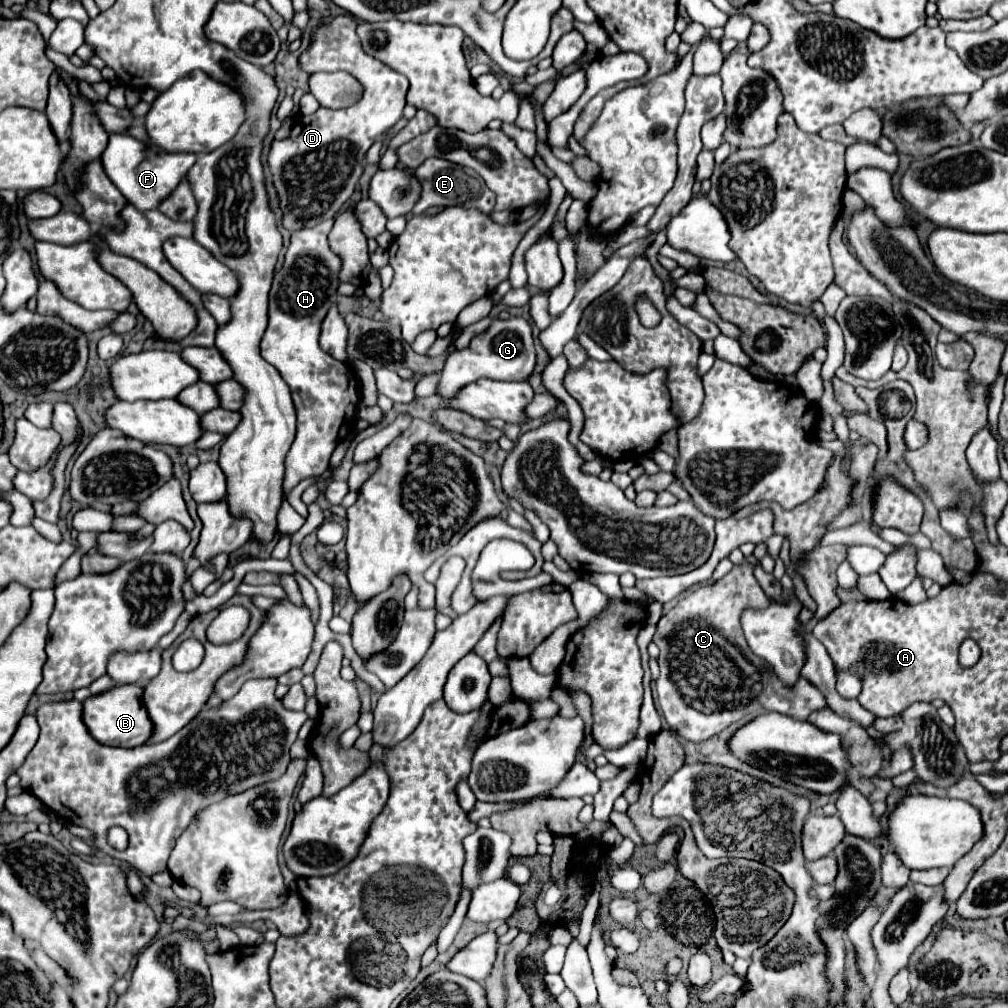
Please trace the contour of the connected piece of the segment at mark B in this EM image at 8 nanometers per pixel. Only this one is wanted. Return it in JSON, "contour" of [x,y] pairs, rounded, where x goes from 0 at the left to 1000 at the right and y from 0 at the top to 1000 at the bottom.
{"contour":[[[118,680],[102,689],[90,691],[82,697],[82,709],[86,723],[98,737],[102,739],[116,739],[116,741],[138,741],[150,733],[152,717],[148,707],[140,695],[142,684],[138,680]]]}

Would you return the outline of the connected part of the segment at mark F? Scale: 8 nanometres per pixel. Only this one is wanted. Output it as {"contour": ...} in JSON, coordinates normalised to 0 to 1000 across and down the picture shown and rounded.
{"contour":[[[110,132],[106,148],[102,150],[102,166],[112,184],[122,191],[122,195],[132,201],[138,209],[154,207],[176,184],[178,178],[195,160],[193,152],[168,152],[168,150],[146,150],[142,152],[142,140],[126,132]]]}

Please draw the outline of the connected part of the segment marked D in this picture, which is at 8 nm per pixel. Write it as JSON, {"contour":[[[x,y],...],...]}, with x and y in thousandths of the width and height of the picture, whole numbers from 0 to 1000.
{"contour":[[[338,15],[332,17],[328,25],[318,25],[309,45],[299,53],[297,63],[305,72],[348,72],[362,86],[358,100],[344,108],[314,108],[311,114],[299,114],[291,122],[285,138],[271,138],[269,142],[265,164],[269,168],[271,186],[277,193],[281,225],[289,231],[303,225],[313,225],[314,221],[332,215],[332,209],[338,207],[348,195],[360,172],[362,152],[366,146],[400,114],[406,80],[398,72],[366,57],[358,49],[352,29],[354,21],[348,15]]]}

